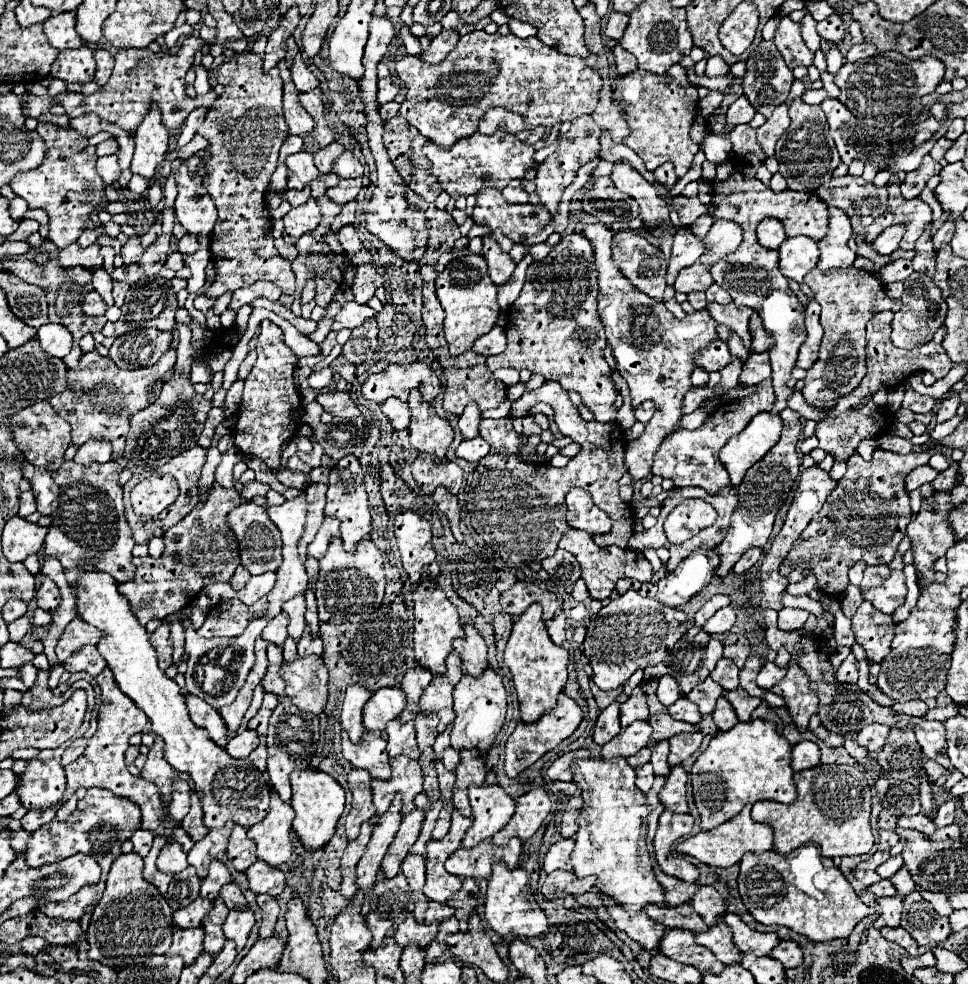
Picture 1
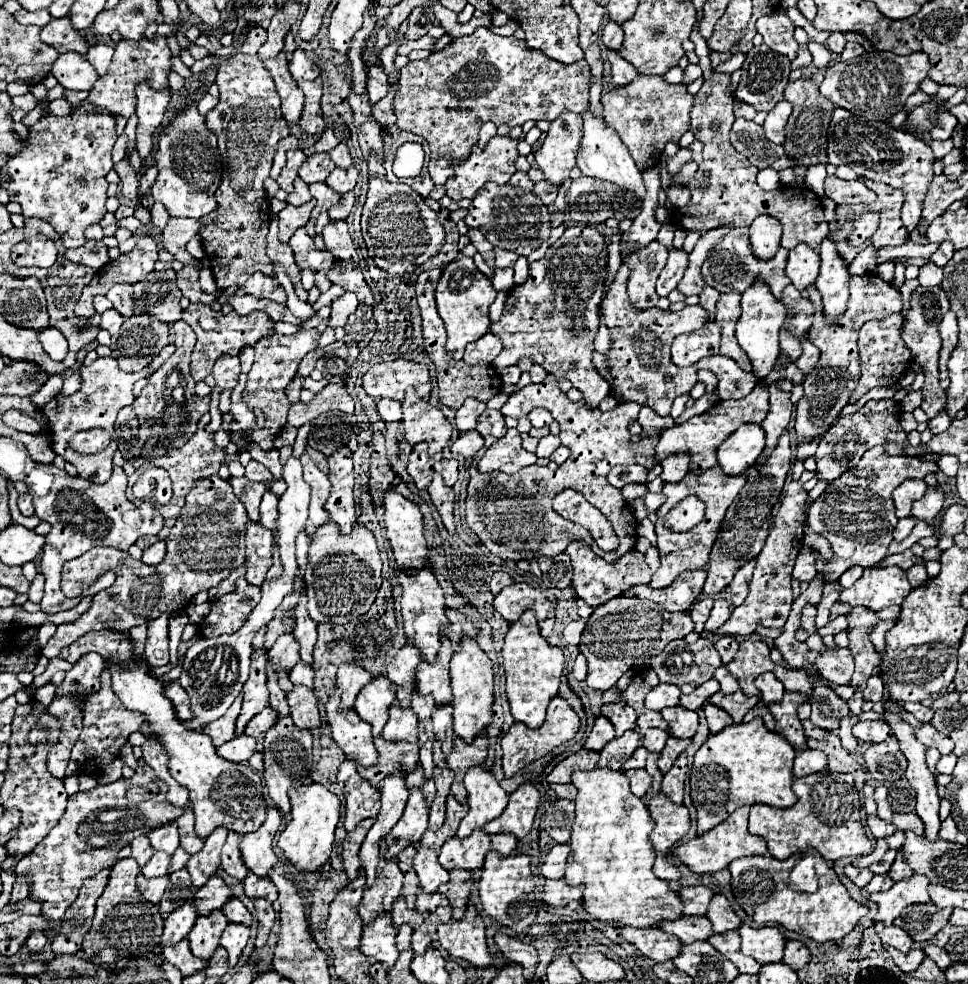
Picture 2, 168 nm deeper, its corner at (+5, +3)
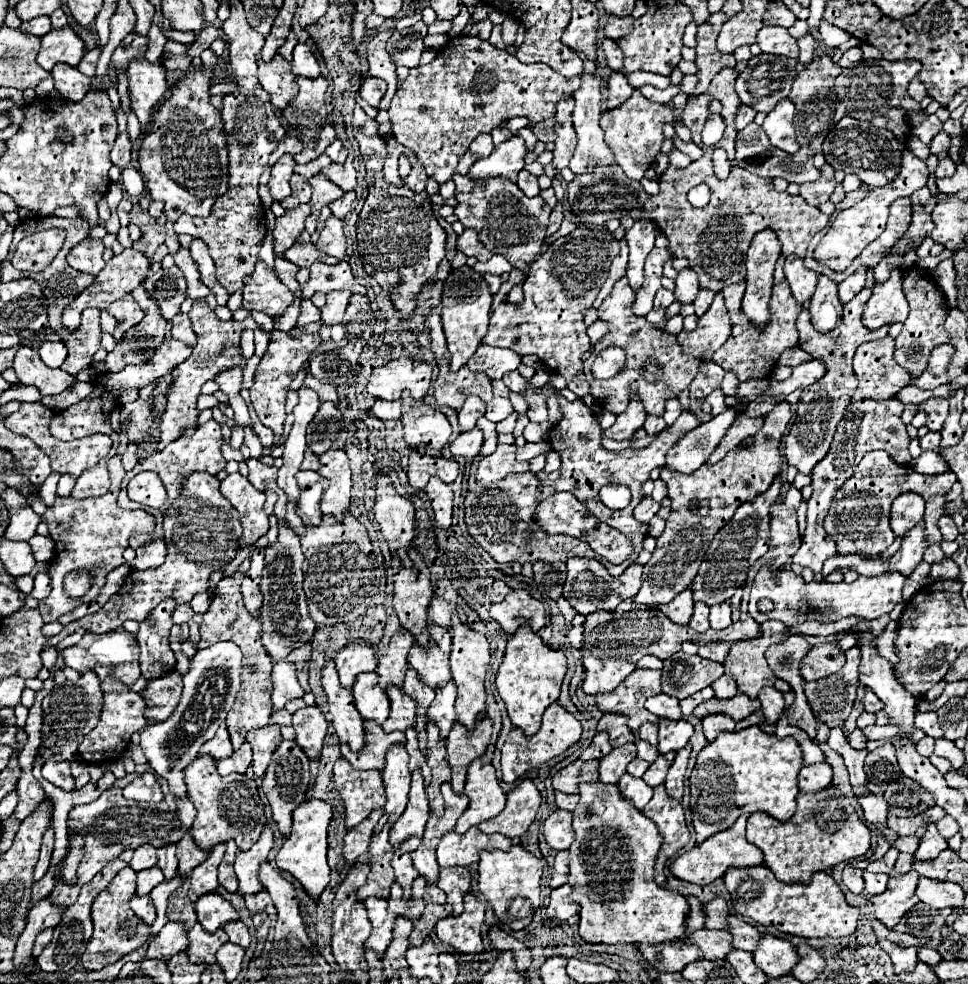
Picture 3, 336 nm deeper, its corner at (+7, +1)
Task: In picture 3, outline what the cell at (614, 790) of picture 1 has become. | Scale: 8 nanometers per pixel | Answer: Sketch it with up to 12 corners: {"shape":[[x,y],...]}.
{"shape":[[584,783],[570,847],[586,943],[674,943],[686,897],[654,883],[658,829]]}

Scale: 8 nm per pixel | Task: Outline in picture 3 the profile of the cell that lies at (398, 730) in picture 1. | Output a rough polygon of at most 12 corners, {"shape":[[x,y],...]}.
{"shape":[[394,685],[384,691],[390,715],[382,727],[386,733],[414,725],[416,703]]}

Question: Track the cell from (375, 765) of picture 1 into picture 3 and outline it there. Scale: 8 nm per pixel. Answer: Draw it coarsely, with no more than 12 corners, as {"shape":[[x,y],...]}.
{"shape":[[336,663],[322,669],[332,725],[352,751],[362,749],[362,715],[340,685]]}

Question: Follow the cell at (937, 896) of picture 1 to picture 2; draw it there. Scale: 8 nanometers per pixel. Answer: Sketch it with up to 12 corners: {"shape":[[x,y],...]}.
{"shape":[[914,875],[872,893],[876,921],[892,925],[910,903],[932,903],[928,877]]}

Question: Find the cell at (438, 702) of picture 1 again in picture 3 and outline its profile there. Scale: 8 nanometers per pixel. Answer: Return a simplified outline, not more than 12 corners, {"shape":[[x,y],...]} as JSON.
{"shape":[[434,625],[436,645],[414,645],[408,663],[426,685],[442,687],[452,679],[450,631]]}

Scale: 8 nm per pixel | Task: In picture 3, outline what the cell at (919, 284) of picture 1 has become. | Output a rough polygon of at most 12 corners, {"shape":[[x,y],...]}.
{"shape":[[930,397],[918,407],[928,413],[930,431],[944,429],[948,399]]}

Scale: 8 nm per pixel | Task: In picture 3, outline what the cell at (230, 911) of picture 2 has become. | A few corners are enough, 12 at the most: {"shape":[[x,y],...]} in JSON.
{"shape":[[226,923],[224,931],[232,943],[248,949],[250,933],[240,923]]}

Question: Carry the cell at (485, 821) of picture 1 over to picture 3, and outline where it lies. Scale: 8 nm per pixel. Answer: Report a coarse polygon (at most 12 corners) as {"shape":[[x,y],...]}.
{"shape":[[492,763],[468,767],[464,793],[470,805],[458,833],[504,811],[506,795]]}

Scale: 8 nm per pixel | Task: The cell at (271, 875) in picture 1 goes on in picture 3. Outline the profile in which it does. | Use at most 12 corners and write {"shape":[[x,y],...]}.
{"shape":[[266,891],[246,895],[250,913],[274,915],[276,907]]}

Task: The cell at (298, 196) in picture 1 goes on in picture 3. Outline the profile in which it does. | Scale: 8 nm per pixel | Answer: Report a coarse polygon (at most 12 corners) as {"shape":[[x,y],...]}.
{"shape":[[302,175],[290,179],[292,195],[280,201],[284,209],[310,201],[312,189]]}

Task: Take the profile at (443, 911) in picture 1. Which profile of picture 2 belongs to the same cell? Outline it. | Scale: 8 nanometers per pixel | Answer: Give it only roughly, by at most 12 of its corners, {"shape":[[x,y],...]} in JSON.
{"shape":[[418,889],[415,909],[433,912],[450,902],[439,892]]}

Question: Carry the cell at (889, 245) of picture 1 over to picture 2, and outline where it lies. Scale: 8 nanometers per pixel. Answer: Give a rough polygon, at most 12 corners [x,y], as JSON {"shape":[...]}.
{"shape":[[866,247],[850,263],[850,275],[876,269],[876,247]]}

